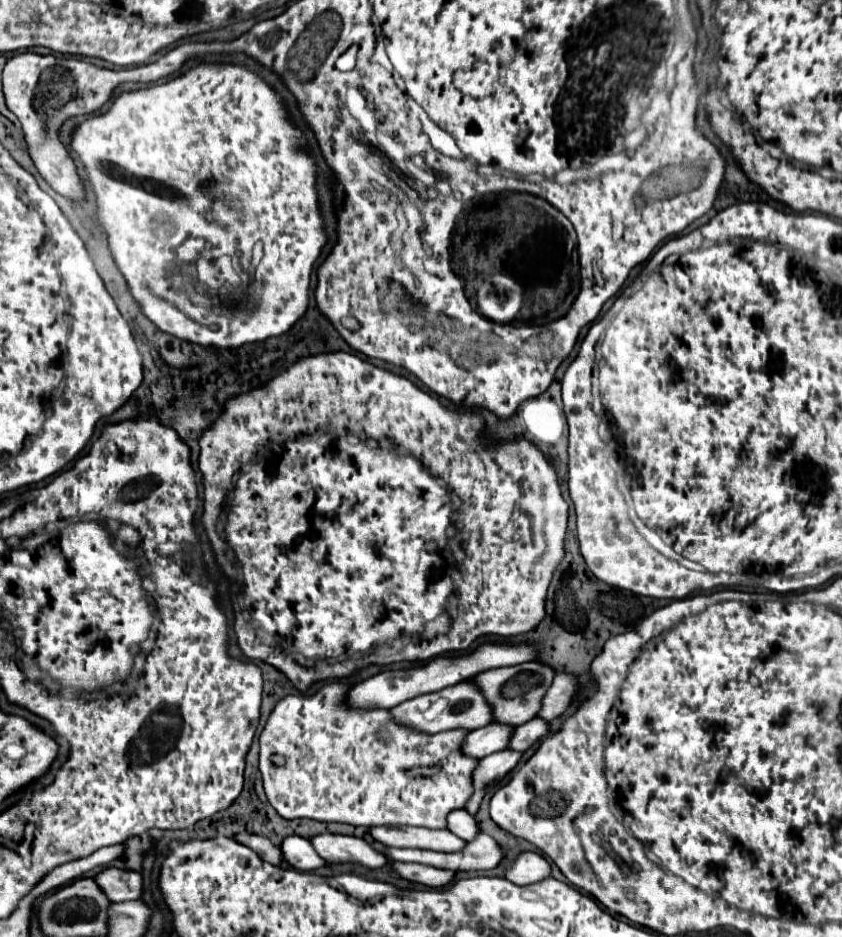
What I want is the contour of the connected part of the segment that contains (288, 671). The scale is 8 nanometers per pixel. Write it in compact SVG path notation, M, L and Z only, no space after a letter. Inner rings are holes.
M336 351L336 353L322 353L322 355L314 355L314 357L304 357L304 359L300 359L300 361L296 361L296 363L294 363L294 365L292 365L292 367L288 367L288 369L286 369L286 371L282 371L282 373L280 373L280 375L278 375L278 377L274 377L274 378L272 378L272 381L268 381L268 383L266 383L266 385L264 385L264 387L260 387L260 389L254 389L254 391L250 391L250 393L244 393L244 395L238 395L238 397L236 397L236 399L230 399L230 401L228 401L228 403L226 403L226 409L224 409L224 415L222 415L222 417L220 417L220 419L218 419L218 421L216 421L216 423L214 423L214 425L212 425L212 429L210 429L210 431L206 431L206 433L204 433L204 435L202 435L202 437L200 437L200 471L204 471L204 517L202 517L202 523L204 523L204 525L206 525L206 533L208 533L208 539L209 539L209 541L210 541L210 543L211 543L211 546L212 546L212 549L213 549L213 551L214 551L214 553L215 553L215 554L218 554L218 557L220 557L220 555L222 555L222 554L228 554L228 551L229 551L229 549L228 549L228 547L227 547L227 544L226 544L226 542L225 542L225 540L224 540L224 538L222 538L222 536L221 536L221 534L220 534L220 533L218 533L218 532L216 532L216 527L218 527L218 525L219 525L219 524L220 524L220 523L221 523L221 522L222 522L222 517L223 517L223 514L224 514L224 508L225 508L225 505L226 505L226 499L228 499L228 493L230 493L230 491L232 491L232 489L234 489L234 473L235 473L235 474L239 474L239 473L240 473L240 471L241 471L241 467L242 467L242 465L244 465L244 464L247 464L247 463L250 463L250 462L252 462L252 461L253 461L253 460L254 460L254 459L255 459L255 458L256 458L256 456L257 456L257 454L258 454L258 453L260 453L260 452L262 452L262 451L263 451L263 450L264 450L264 453L260 453L260 455L262 455L262 457L260 457L260 459L258 459L258 463L256 463L256 465L248 465L248 467L246 467L246 469L244 469L244 471L242 471L242 475L240 475L240 477L238 477L238 481L236 481L236 489L234 489L234 499L232 499L232 501L230 501L230 509L228 509L228 511L226 511L226 515L228 515L228 525L226 525L226 535L224 535L224 537L226 537L226 541L228 541L228 545L230 545L230 547L232 547L232 549L234 549L234 551L236 551L236 555L238 555L238 561L240 561L240 566L241 566L241 571L242 571L242 580L243 580L243 583L242 583L242 586L240 586L240 587L238 587L238 588L241 588L241 589L240 589L240 592L241 592L241 593L244 593L244 594L245 594L245 595L244 595L244 608L243 608L243 611L242 611L242 613L241 613L241 606L239 606L239 600L238 600L238 599L235 599L235 596L233 596L233 598L234 598L234 600L233 600L233 601L232 601L232 598L231 598L231 595L232 595L232 590L231 590L231 589L232 589L232 588L237 588L237 586L238 586L238 584L236 584L236 583L235 583L235 582L233 582L233 581L231 581L231 588L230 588L230 600L231 600L231 602L232 602L232 608L233 608L233 610L234 610L234 612L235 612L235 615L236 615L236 623L234 623L234 631L236 631L236 639L238 639L238 645L240 645L240 647L242 647L242 651L244 651L244 653L246 653L246 657L250 657L250 659L254 659L254 661L256 661L256 659L260 659L260 661L264 661L264 663L270 663L270 665L274 665L274 667L276 667L276 669L280 669L280 671L282 671L282 673L284 673L284 675L286 675L286 677L288 677L288 679L290 679L290 681L291 681L291 682L292 682L292 683L294 683L294 685L296 685L296 689L297 689L297 690L300 690L300 691L299 691L299 692L301 692L301 693L305 693L305 692L306 692L306 690L307 690L307 689L308 689L308 688L309 688L309 687L308 687L308 685L310 685L310 683L315 683L315 682L318 682L318 681L321 681L321 680L325 680L325 679L331 679L331 678L348 678L348 677L350 677L350 676L352 676L352 675L353 675L353 674L354 674L354 671L356 671L356 669L358 669L358 667L364 667L364 665L371 665L371 664L379 664L379 665L386 665L386 664L390 664L390 663L393 663L393 662L401 662L401 661L409 661L409 662L414 662L414 661L418 661L418 662L424 662L424 661L426 661L426 660L429 660L429 659L430 659L430 658L434 658L434 657L436 657L436 655L442 655L442 653L448 653L448 651L462 651L462 649L468 649L468 647L470 647L470 645L472 645L472 641L474 641L474 639L478 639L478 637L480 637L480 635L490 635L490 633L494 633L494 635L500 635L500 637L510 637L510 635L518 635L518 633L524 633L524 631L530 631L530 629L534 629L534 627L536 627L536 625L538 625L538 623L540 623L540 619L542 619L542 617L544 617L544 595L546 595L546 589L548 589L548 585L550 585L550 579L552 579L552 571L554 571L554 567L556 567L556 565L558 565L558 561L560 561L560 557L562 557L562 549L564 549L564 535L566 535L566 521L568 521L568 503L566 503L566 501L564 501L564 499L562 499L562 493L560 493L560 487L558 487L558 477L556 477L556 473L554 473L554 467L552 467L552 465L550 465L550 463L548 463L548 461L546 461L546 457L544 457L544 455L542 455L542 453L540 453L540 451L538 451L538 449L536 449L536 447L534 447L534 445L532 445L532 443L528 443L528 441L518 441L518 443L506 443L506 445L500 445L500 447L492 447L492 449L490 449L490 447L484 447L484 443L482 443L482 441L480 441L480 433L482 433L482 429L484 429L484 421L482 421L482 417L478 417L478 415L474 415L474 413L464 413L464 415L458 415L458 413L454 413L454 415L450 415L450 411L448 411L448 409L444 409L444 407L442 407L442 405L440 405L440 403L438 403L438 401L436 401L436 399L434 399L434 397L430 397L430 395L428 395L428 393L424 393L424 391L422 391L422 389L418 389L418 387L416 387L416 385L414 385L414 383L412 383L412 381L408 381L408 379L404 379L404 377L400 377L400 375L394 375L394 373L390 373L390 371L384 371L384 369L380 369L380 367L374 367L374 365L370 365L370 363L366 363L366 361L362 361L362 359L360 359L360 357L356 357L356 355L352 355L352 353L344 353L344 351ZM332 381L334 381L334 385L338 385L338 399L336 399L336 397L334 397L334 393L332 393ZM328 431L344 431L344 435L348 435L348 437L338 437L338 439L334 439L334 437L332 437L332 435L330 435L330 433L328 433ZM380 435L384 435L384 439L388 439L388 443L392 443L392 447L396 447L396 449L398 449L398 451L404 451L404 455L408 455L408 457L402 457L402 455L398 455L398 453L396 453L396 451L394 451L394 449L380 449L380 447L378 447L378 443L380 443ZM436 479L442 479L442 481L444 481L444 483L446 483L446 487L448 487L448 489L452 489L452 491L454 491L454 493L456 493L456 495L458 495L458 497L460 497L460 501L461 501L461 502L462 502L462 504L461 504L461 506L460 506L460 508L459 508L459 509L458 509L458 510L457 510L457 519L456 519L456 522L459 522L459 523L461 523L461 524L462 524L462 531L461 531L461 532L460 532L460 529L458 529L458 527L454 527L454 519L452 519L452 515L454 515L454 511L452 511L452 507L450 507L450 497L448 497L448 493L446 493L446 489L444 489L444 487L440 487L440 485L438 485L438 483L436 483ZM516 503L522 503L522 509L520 509L520 516L519 516L519 517L518 517L518 515L516 515L516 519L514 519L514 521L510 521L510 519L511 519L511 517L512 517L512 513L514 513L514 509L516 509ZM450 537L454 537L454 538L453 538L453 539L451 539L451 540L450 540L450 541L449 541L449 542L448 542L448 544L447 544L447 549L448 549L448 550L452 550L452 549L455 549L455 547L456 547L456 546L457 546L457 545L458 545L458 546L459 546L459 547L460 547L460 548L464 548L464 551L466 551L466 559L464 559L464 561L462 561L462 565L458 565L458 569L456 569L456 571L458 571L458 573L454 573L454 577L450 577L450 565L448 565L448 561L446 561L446 559L448 559L448 551L446 551L446 541L448 541L448 539L450 539ZM452 593L456 593L456 599L458 599L458 617L456 617L456 619L454 619L454 621L452 621L452 625L450 625L450 629L448 629L448 633L446 633L446 634L444 634L444 635L443 635L443 634L439 634L439 635L437 635L437 636L436 636L436 637L435 637L435 638L433 638L433 639L432 639L432 640L431 640L431 641L430 641L430 640L429 640L429 641L428 641L428 640L424 640L424 639L422 639L422 637L420 637L420 633L422 633L422 623L424 623L424 621L430 621L430 619L436 619L436 617L438 617L438 615L440 615L440 613L442 613L442 605L446 605L446 601L448 601L448 597L450 597L450 595L452 595ZM282 647L284 647L284 649L286 649L286 653L294 653L294 651L296 651L296 653L302 653L302 655L306 655L306 657L312 657L312 659L324 659L324 655L328 655L328 659L344 659L344 657L346 657L346 659L348 659L348 660L344 660L344 661L343 661L343 662L342 662L342 663L335 663L335 664L329 664L329 663L327 663L327 661L314 661L314 665L312 665L312 667L308 667L308 668L307 668L307 667L306 667L306 665L300 665L300 663L298 663L298 661L296 661L296 659L294 659L294 657L292 657L292 655L286 655L286 653L284 653L284 649L282 649Z

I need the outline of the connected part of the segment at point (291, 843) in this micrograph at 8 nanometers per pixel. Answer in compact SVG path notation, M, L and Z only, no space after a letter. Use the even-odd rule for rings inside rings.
M298 835L286 837L282 841L280 849L284 851L284 859L300 871L314 871L314 869L326 865L326 861L316 853L312 843L304 837L298 837Z

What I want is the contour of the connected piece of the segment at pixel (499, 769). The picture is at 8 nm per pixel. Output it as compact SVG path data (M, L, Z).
M504 749L504 751L498 751L498 753L492 753L484 759L480 759L476 771L474 771L474 783L476 783L476 793L472 795L472 799L468 801L468 807L466 811L476 815L478 809L480 809L480 803L486 795L486 787L496 781L496 779L502 779L506 777L516 765L518 761L522 759L522 753L520 751L512 751L512 749Z

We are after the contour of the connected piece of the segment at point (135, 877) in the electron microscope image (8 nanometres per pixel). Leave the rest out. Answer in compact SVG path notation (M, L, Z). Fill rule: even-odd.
M108 867L96 875L96 883L100 883L100 887L106 891L108 899L118 903L118 901L140 899L144 879L138 871Z

